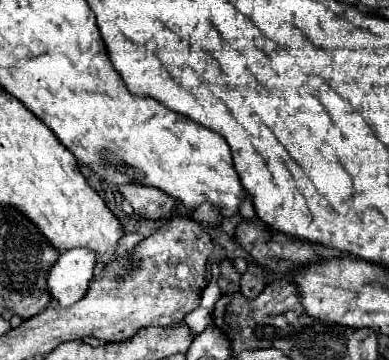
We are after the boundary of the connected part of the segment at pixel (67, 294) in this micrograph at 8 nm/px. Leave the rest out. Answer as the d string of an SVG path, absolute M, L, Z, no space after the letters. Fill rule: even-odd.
M73 248L63 252L53 270L49 270L51 296L65 308L79 302L87 294L95 264L97 256L93 250Z

